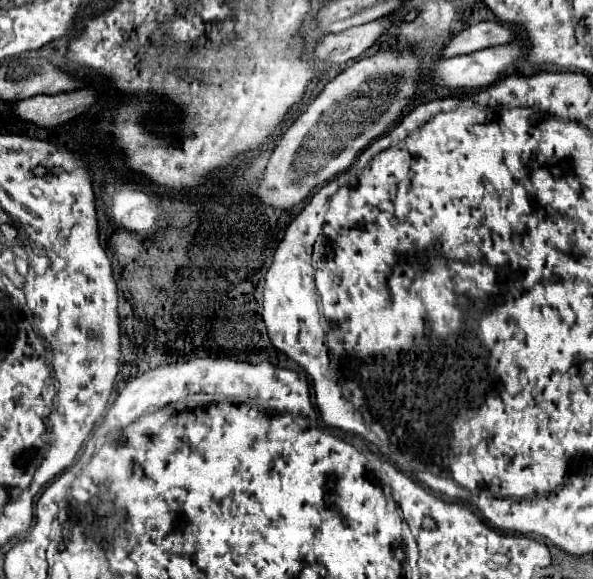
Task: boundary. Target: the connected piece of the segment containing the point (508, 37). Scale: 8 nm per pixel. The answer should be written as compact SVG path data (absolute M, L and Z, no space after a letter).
M476 23L466 27L464 31L456 33L446 47L442 49L440 57L454 57L454 55L468 55L480 49L488 49L488 47L496 47L496 45L506 45L514 39L514 35L510 33L510 29L506 29L500 23Z

